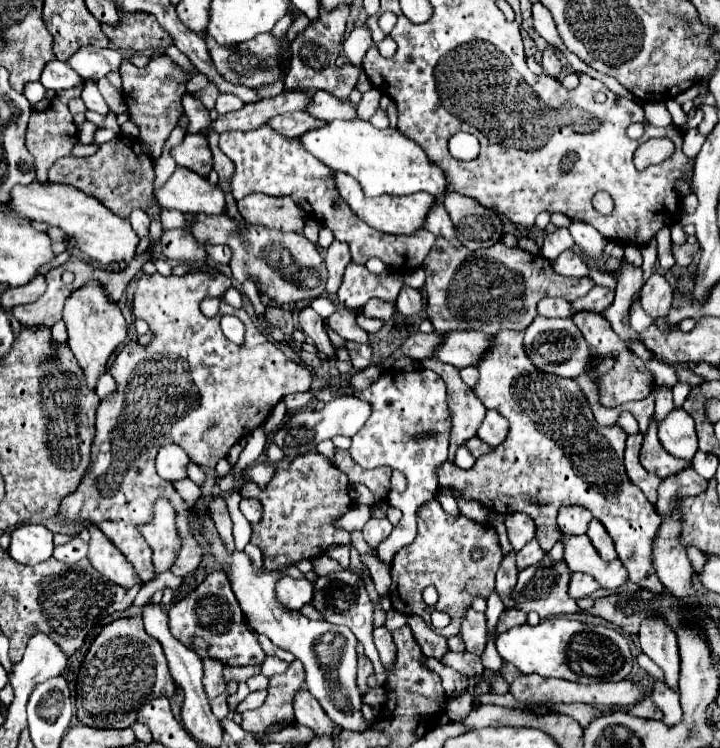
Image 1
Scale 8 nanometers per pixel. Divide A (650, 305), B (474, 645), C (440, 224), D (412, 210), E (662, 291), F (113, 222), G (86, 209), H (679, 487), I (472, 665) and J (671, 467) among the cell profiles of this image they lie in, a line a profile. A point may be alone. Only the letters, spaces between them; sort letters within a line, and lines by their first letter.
A E
B
C
D
F G
H
I
J

